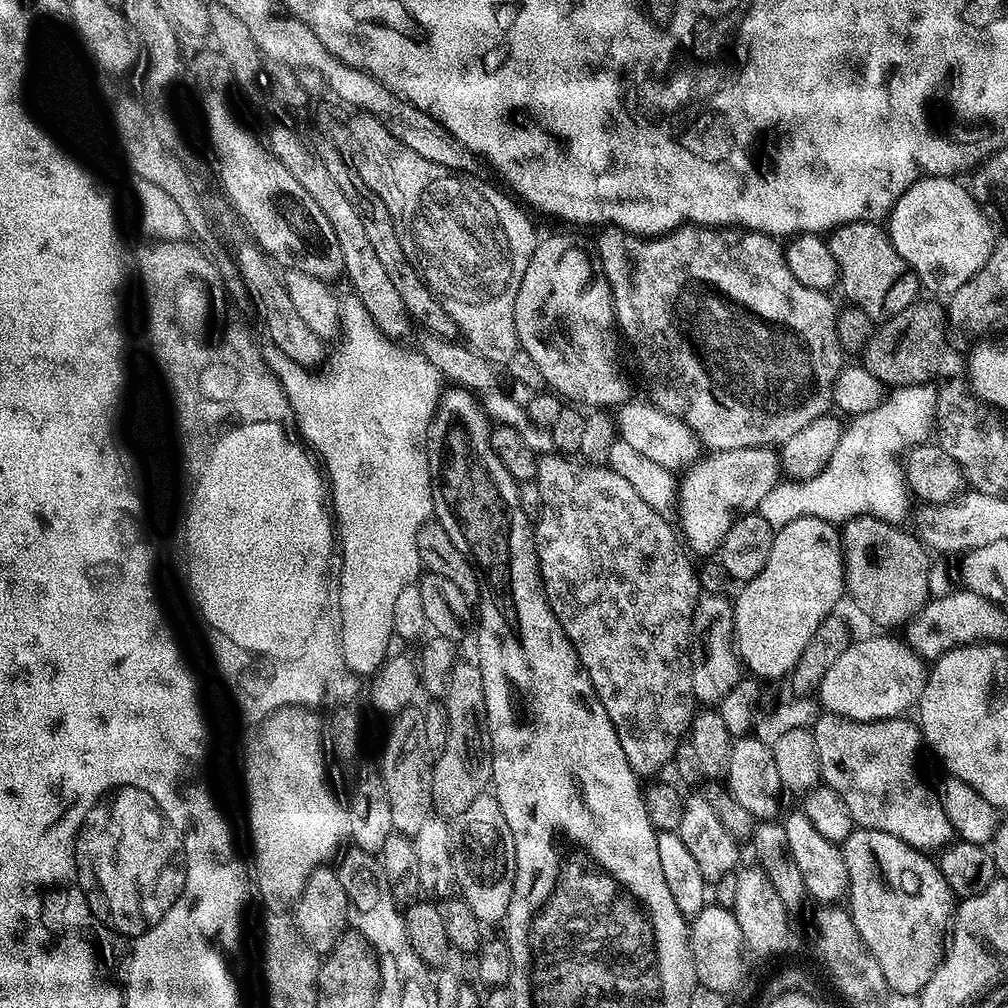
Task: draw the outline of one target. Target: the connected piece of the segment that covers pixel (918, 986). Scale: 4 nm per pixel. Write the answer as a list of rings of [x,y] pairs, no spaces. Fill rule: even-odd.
[[[856,828],[853,830],[850,838],[844,840],[842,851],[844,853],[844,861],[846,862],[846,870],[848,871],[848,896],[850,901],[852,900],[850,915],[854,926],[858,930],[858,934],[862,934],[862,942],[866,942],[870,954],[878,962],[878,966],[882,966],[882,975],[886,977],[889,989],[895,995],[897,992],[900,996],[915,997],[928,985],[930,978],[936,973],[937,966],[944,958],[946,941],[950,936],[950,925],[954,915],[954,897],[950,886],[946,882],[946,878],[940,872],[939,863],[931,855],[922,853],[914,846],[902,842],[902,838],[894,838],[894,834],[882,834],[882,830],[870,830],[869,828]]]

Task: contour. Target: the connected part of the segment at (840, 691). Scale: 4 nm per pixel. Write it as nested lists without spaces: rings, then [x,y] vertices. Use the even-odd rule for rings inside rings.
[[[876,634],[869,640],[849,643],[848,648],[824,672],[818,689],[818,700],[827,711],[845,716],[851,720],[895,720],[903,717],[907,708],[915,709],[920,695],[928,681],[929,665],[923,656],[910,647],[903,639],[895,640],[892,634]]]

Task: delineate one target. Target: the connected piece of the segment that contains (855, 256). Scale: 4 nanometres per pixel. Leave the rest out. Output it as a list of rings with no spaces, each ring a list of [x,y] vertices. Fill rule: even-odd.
[[[859,220],[844,224],[827,237],[830,254],[838,262],[839,287],[849,296],[855,307],[861,308],[872,321],[883,322],[894,314],[906,310],[916,303],[922,292],[922,285],[913,268],[894,250],[887,231],[879,223]]]

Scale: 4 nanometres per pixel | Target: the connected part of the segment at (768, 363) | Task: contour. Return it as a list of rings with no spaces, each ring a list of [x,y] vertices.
[[[611,226],[605,227],[601,232],[604,233],[600,236],[598,255],[612,291],[616,323],[623,339],[636,344],[640,368],[648,379],[651,403],[661,411],[667,412],[669,416],[683,420],[705,449],[708,447],[712,452],[725,452],[743,448],[781,446],[815,419],[829,415],[833,407],[832,385],[836,383],[841,368],[846,364],[846,356],[841,351],[839,334],[836,332],[838,308],[832,305],[833,297],[829,293],[819,292],[810,286],[802,286],[802,282],[798,282],[798,278],[790,274],[790,266],[786,266],[784,248],[779,239],[765,236],[762,232],[743,232],[715,226],[685,226],[655,238],[641,238]]]

